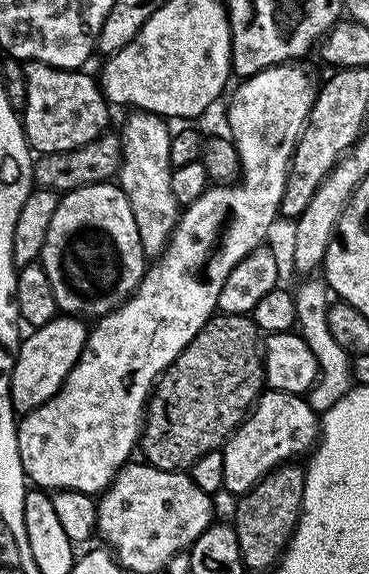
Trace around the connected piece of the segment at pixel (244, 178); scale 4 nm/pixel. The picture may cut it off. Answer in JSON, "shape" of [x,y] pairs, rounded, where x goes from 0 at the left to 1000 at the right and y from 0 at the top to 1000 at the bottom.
{"shape":[[[813,106],[745,110],[740,117],[648,139],[650,146],[618,179],[615,228],[645,260],[653,296],[648,314],[566,324],[547,343],[537,343],[537,350],[507,355],[491,366],[444,437],[393,470],[369,509],[328,535],[257,557],[201,643],[190,643],[157,685],[146,685],[136,699],[103,706],[103,713],[73,718],[51,732],[43,746],[49,789],[79,843],[141,859],[220,855],[260,866],[298,847],[314,822],[360,798],[401,692],[423,662],[477,627],[482,615],[515,601],[515,594],[564,564],[566,556],[588,547],[591,510],[602,510],[602,497],[612,483],[623,483],[623,469],[634,469],[634,462],[645,462],[645,455],[656,455],[678,434],[707,429],[724,418],[715,415],[726,401],[753,383],[802,247],[835,214],[835,200],[862,160],[859,146],[846,146],[824,113]]]}

